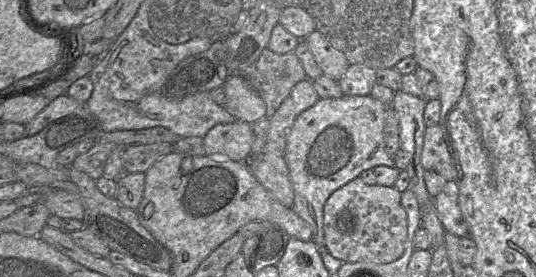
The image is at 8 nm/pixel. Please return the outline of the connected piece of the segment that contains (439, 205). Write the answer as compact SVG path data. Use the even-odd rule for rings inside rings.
M446 181L441 192L434 197L434 208L446 232L458 237L468 236L468 226L459 203L456 181Z

